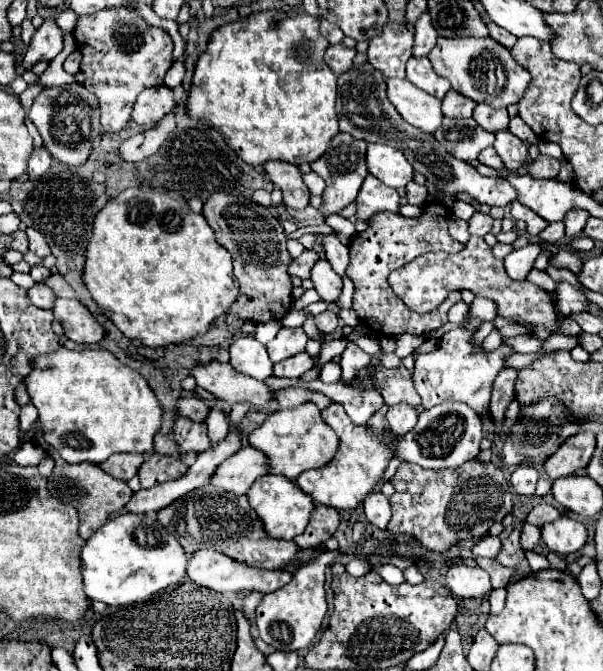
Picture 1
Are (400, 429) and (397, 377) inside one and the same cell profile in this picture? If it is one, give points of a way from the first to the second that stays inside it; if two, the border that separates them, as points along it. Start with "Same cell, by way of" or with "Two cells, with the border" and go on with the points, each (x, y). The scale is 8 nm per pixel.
Two cells, with the border (389, 407), (401, 403), (406, 403), (410, 406), (413, 406), (416, 409)

